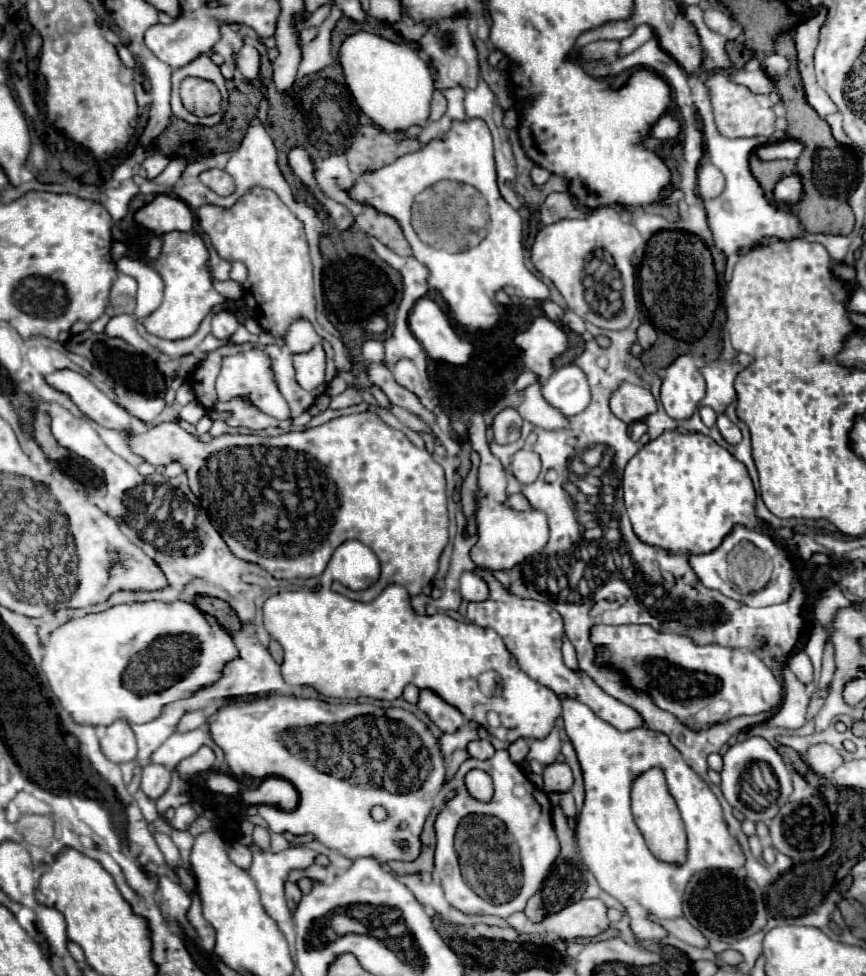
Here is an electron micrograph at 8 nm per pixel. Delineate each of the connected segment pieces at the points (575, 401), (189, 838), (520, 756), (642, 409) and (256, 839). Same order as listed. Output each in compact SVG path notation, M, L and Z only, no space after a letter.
M577 365L559 367L541 385L541 395L553 409L557 409L567 417L581 413L591 401L587 377Z
M171 831L171 839L173 843L177 845L177 849L181 851L181 859L183 859L183 867L189 871L189 875L193 877L193 871L191 871L191 865L189 865L189 851L193 847L193 841L195 837L191 833L185 833L185 831Z
M517 739L515 743L509 745L507 751L509 751L509 755L511 755L511 759L513 759L515 763L521 763L521 761L527 757L527 753L529 753L529 745L527 745L525 739Z
M621 383L611 393L609 407L615 417L631 425L635 421L643 421L649 413L653 413L657 409L657 403L649 389L633 383Z
M255 827L255 831L253 831L253 843L261 851L267 851L269 849L269 833L263 827Z

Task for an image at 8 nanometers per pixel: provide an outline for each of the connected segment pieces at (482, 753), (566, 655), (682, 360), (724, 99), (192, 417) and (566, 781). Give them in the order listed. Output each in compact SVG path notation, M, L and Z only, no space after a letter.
M475 739L475 741L471 741L471 743L467 745L467 751L469 751L469 755L475 757L475 759L489 759L489 757L495 753L493 745L491 745L487 739Z
M563 637L563 659L565 659L565 665L571 667L571 669L577 669L577 657L575 657L575 647L571 647L569 639Z
M691 355L677 357L665 373L659 399L673 419L689 419L705 395L705 379L699 375Z
M717 73L707 81L709 93L711 93L711 105L713 105L713 115L715 115L715 125L717 131L729 139L737 137L755 137L755 135L765 135L771 137L775 133L775 113L773 113L773 103L769 101L767 95L755 95L747 87L739 87L733 83L727 75Z
M191 401L191 403L187 403L185 407L179 409L179 415L181 415L185 421L193 423L193 425L195 425L205 413L207 413L207 411L205 411L205 407L203 407L199 401Z
M553 763L543 771L543 791L545 793L567 793L573 785L573 775L567 763Z

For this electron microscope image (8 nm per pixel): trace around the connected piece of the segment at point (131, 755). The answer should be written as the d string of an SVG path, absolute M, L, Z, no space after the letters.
M115 721L113 725L109 725L105 729L105 735L101 737L101 749L115 763L135 761L137 743L131 727L125 721Z

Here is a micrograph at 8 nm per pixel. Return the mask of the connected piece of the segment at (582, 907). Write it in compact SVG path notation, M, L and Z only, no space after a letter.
M581 899L555 915L547 915L541 925L565 941L597 937L609 929L607 907L601 899Z

